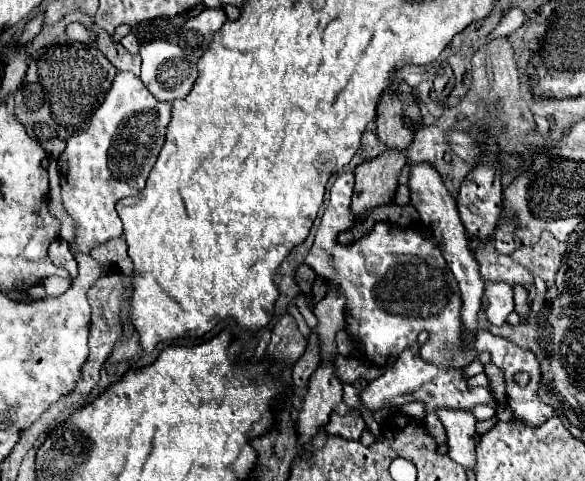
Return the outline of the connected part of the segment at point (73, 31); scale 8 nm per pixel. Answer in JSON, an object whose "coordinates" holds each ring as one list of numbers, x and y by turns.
{"coordinates":[[70,24,68,28,66,28,66,34,68,34,68,38,70,40,74,40,74,42,82,42,82,44,92,44,92,42,96,42,96,34,92,32,92,30,88,30,86,26,82,26,82,24]]}

